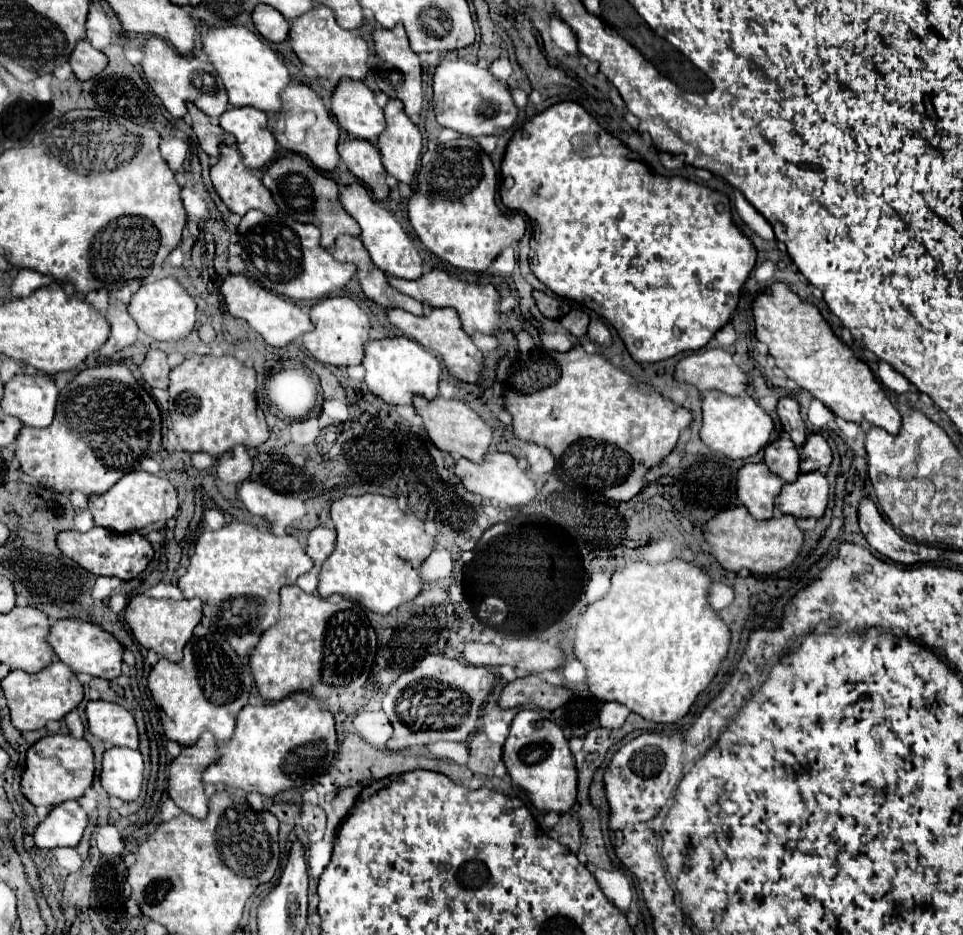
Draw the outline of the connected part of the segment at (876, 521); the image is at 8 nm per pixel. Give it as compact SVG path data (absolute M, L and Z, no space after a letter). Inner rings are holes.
M864 497L858 505L858 523L866 537L866 541L884 557L902 563L902 565L914 565L914 563L928 563L938 559L938 549L932 545L920 545L912 543L906 537L900 537L900 531L896 531L880 513L872 499Z

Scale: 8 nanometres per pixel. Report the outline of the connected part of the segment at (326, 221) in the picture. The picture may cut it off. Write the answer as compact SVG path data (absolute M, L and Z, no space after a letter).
M292 153L272 161L272 165L264 171L262 183L270 189L276 205L284 209L292 219L300 223L314 223L320 229L320 243L324 249L332 249L334 239L342 233L354 237L360 235L360 227L356 225L356 221L338 203L338 185L330 177L314 169L304 157Z

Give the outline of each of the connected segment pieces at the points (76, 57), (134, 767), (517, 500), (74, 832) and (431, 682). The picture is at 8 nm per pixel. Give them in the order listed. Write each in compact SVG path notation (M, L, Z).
M88 39L80 41L70 55L70 67L74 75L82 81L88 81L98 73L102 73L106 65L108 65L108 57L102 51L94 49Z
M112 747L104 751L100 783L108 795L134 801L142 789L142 767L140 751Z
M488 453L488 455L484 455L484 463L472 463L468 459L458 459L454 465L454 473L456 473L456 477L460 477L460 481L464 483L464 487L468 491L478 493L490 501L500 501L508 507L526 505L538 493L534 481L518 467L518 461L510 453Z
M64 801L56 805L44 821L34 829L34 843L42 849L76 847L88 825L88 815L78 801Z
M426 655L414 669L402 673L388 689L382 709L388 715L394 735L388 749L406 749L434 741L466 741L478 723L480 707L494 687L494 673L486 667L472 667L458 659Z

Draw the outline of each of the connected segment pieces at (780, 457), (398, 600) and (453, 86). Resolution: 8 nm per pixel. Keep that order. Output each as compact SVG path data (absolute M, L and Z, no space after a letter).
M778 437L776 441L772 441L766 447L764 463L768 465L768 469L774 475L784 479L784 483L794 483L796 477L800 475L800 471L798 471L800 453L798 453L796 445L792 443L792 439L788 439L788 437Z
M342 497L332 503L332 521L338 531L338 541L318 575L320 597L338 593L386 616L422 591L418 567L432 553L434 537L426 533L422 519L400 511L394 497Z
M440 61L434 71L434 113L442 127L454 129L460 135L502 135L518 119L518 109L512 101L508 85L502 85L488 69L466 61Z

